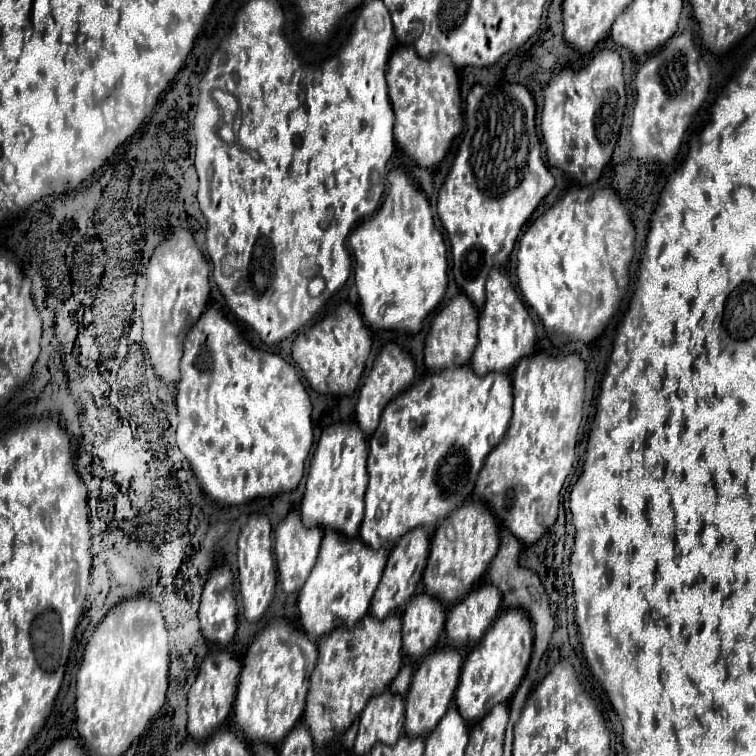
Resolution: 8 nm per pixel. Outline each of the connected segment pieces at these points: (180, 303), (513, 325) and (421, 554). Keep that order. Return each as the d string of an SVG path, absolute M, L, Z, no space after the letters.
M174 229L172 235L154 249L148 261L148 285L142 309L142 339L156 375L166 379L168 383L178 381L178 363L182 357L184 335L206 309L206 301L210 295L208 275L210 267L188 229Z
M494 267L488 281L486 281L486 303L478 313L480 333L478 343L470 359L470 367L476 375L486 375L490 371L512 371L514 363L520 357L532 355L536 345L536 329L532 315L524 301L518 297L512 279L504 273L502 267Z
M408 531L406 535L402 535L402 539L398 539L396 547L392 549L392 553L388 557L384 575L382 575L378 589L370 603L370 613L376 619L382 619L382 615L388 615L390 611L402 611L402 607L408 603L410 595L416 593L424 567L426 567L426 561L428 561L428 551L430 551L430 539L428 539L426 531Z

